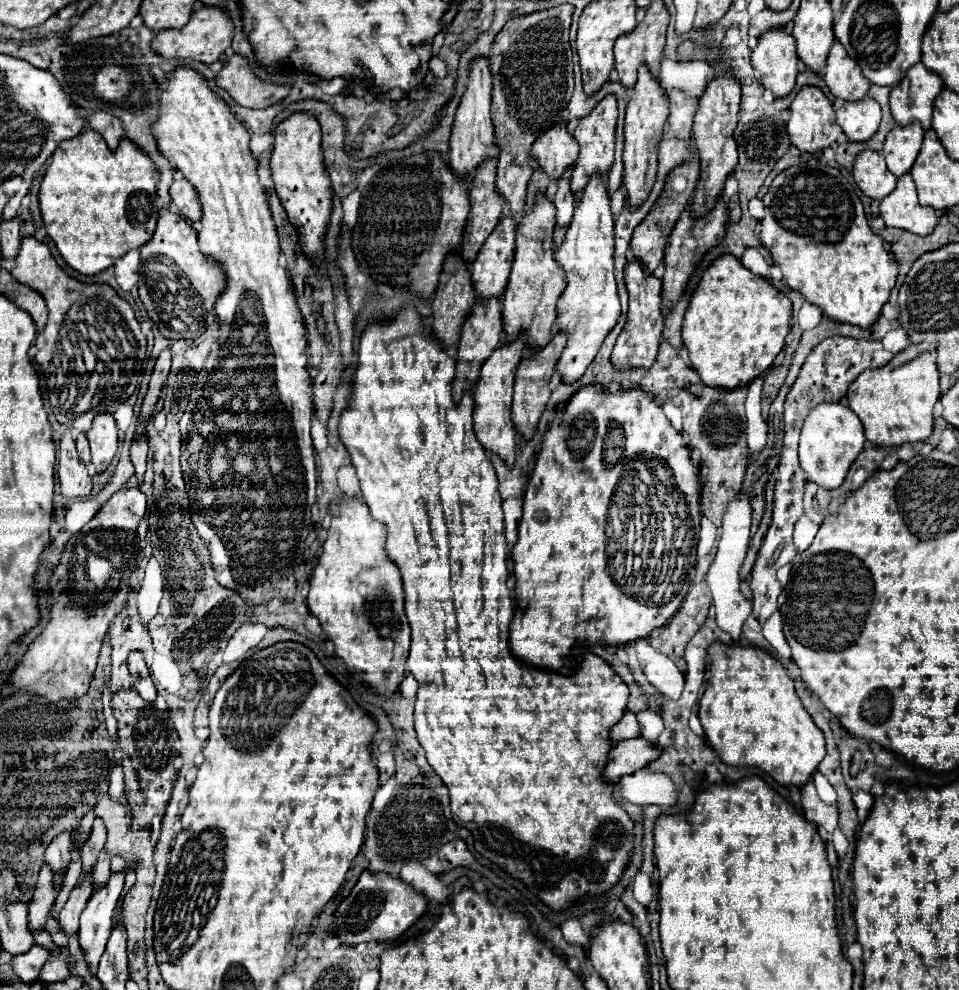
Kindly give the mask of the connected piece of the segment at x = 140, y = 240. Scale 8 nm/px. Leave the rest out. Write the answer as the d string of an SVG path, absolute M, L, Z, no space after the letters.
M85 130L79 136L59 144L39 188L39 206L43 226L67 266L85 276L93 276L113 266L115 260L129 250L141 248L147 240L151 240L151 232L155 232L159 216L155 194L157 180L159 174L155 172L153 162L131 140L123 140L117 152L111 152L99 132Z

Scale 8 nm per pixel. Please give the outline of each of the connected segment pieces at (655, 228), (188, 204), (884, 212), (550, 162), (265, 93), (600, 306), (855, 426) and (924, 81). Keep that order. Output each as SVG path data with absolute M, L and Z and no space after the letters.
M691 158L691 160L687 160L683 166L677 166L677 168L669 174L667 184L665 184L665 190L661 192L657 204L651 208L651 212L647 214L647 218L635 228L633 238L631 238L631 250L633 250L635 258L641 262L643 270L647 272L647 276L651 276L653 270L663 262L663 252L665 252L667 238L669 238L671 230L675 228L675 222L679 220L679 216L681 216L681 212L685 210L687 202L691 200L691 196L693 196L693 192L695 192L697 178L699 178L699 160L697 160L697 158Z
M177 178L173 182L173 186L171 186L171 200L179 208L179 214L185 220L197 222L201 218L201 204L197 200L197 192L185 178Z
M909 174L901 176L897 188L881 200L879 214L889 228L901 228L915 236L929 236L937 226L937 214L933 208L921 206L917 190Z
M555 126L545 132L531 148L531 158L553 180L559 180L567 168L577 160L579 146L569 134L567 126Z
M231 54L223 70L217 72L215 76L217 86L225 88L229 96L245 108L265 108L279 104L287 94L289 86L277 86L277 84L267 84L253 76L247 60L239 54Z
M593 176L575 208L563 244L555 252L557 264L565 270L565 290L557 302L557 330L567 334L565 350L557 362L557 372L565 384L577 382L595 360L603 340L621 316L617 282L613 274L613 218L603 178Z
M825 402L813 408L805 418L799 442L799 462L811 482L829 490L839 488L845 482L851 464L861 454L863 444L865 444L863 424L855 416L855 412L851 412L851 408L845 404Z
M921 62L915 64L907 76L891 90L891 114L899 126L919 122L927 132L931 128L933 102L943 90L943 80L931 74Z

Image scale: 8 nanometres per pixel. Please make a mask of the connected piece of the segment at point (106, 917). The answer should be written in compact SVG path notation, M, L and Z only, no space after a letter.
M123 872L111 874L105 888L95 892L87 902L87 908L81 912L81 928L79 928L79 944L85 954L85 962L89 972L97 974L99 958L105 952L107 936L111 936L111 916L117 906L117 900L123 892Z

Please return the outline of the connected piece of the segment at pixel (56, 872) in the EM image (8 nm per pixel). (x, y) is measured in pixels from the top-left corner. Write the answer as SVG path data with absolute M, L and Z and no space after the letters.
M67 832L59 834L45 852L45 862L49 864L51 872L53 872L53 882L59 882L59 876L65 874L69 862L71 862L71 854L69 854L69 844L71 844L71 836Z

